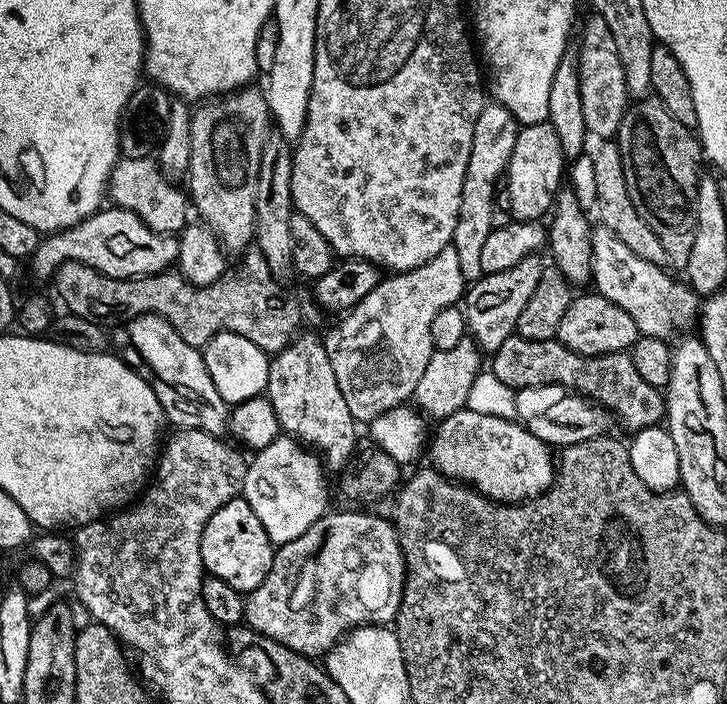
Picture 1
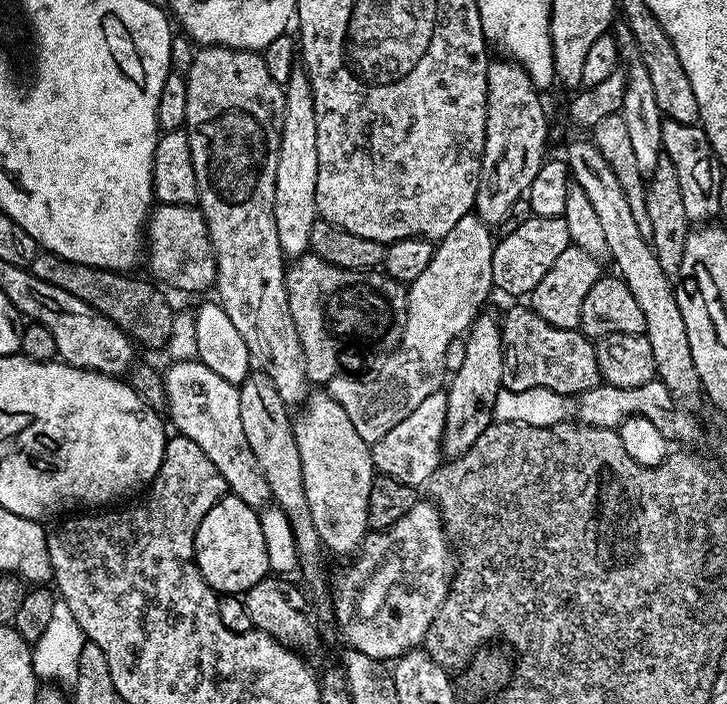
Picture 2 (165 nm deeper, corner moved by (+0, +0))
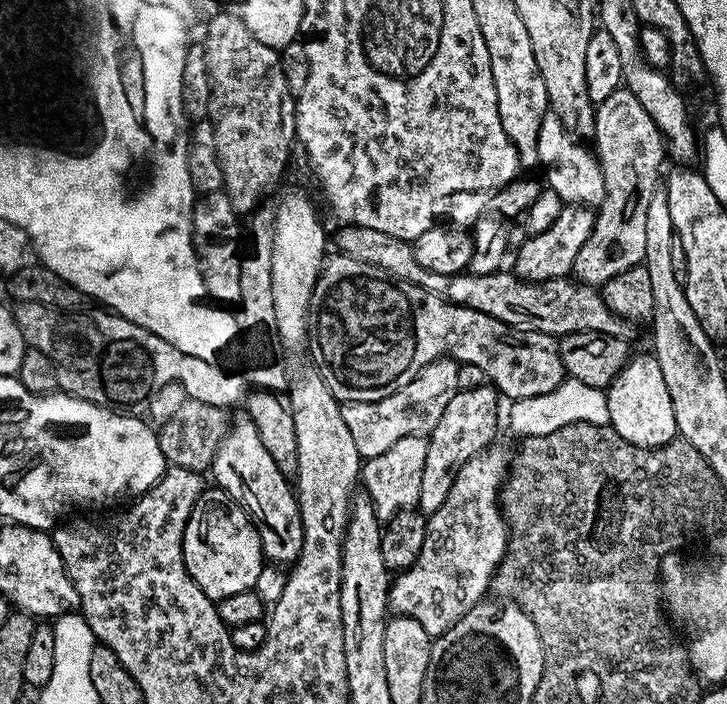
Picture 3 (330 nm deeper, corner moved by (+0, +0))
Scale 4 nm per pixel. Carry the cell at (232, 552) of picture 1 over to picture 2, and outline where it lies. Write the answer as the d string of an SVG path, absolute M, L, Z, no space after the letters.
M226 494L202 518L202 526L198 526L196 535L196 565L202 574L202 578L213 592L217 594L243 594L250 586L254 586L259 580L269 575L270 569L266 558L266 538L262 538L262 526L260 525L260 512L251 508L242 498Z

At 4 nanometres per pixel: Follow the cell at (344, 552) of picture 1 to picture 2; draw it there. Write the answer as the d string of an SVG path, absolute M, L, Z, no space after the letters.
M424 498L417 499L415 506L402 514L402 518L398 518L392 528L369 531L352 562L352 568L346 569L334 580L336 620L340 623L345 638L352 643L349 645L355 651L370 654L370 658L381 662L395 661L405 652L419 649L423 645L426 630L430 629L430 622L433 622L438 614L448 588L452 585L452 577L456 574L458 563L435 504Z

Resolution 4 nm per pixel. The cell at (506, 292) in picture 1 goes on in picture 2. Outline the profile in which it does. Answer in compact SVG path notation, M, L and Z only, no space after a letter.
M481 311L472 327L466 333L466 355L462 367L451 373L447 385L448 409L446 410L446 426L440 447L445 457L461 456L474 442L478 442L478 434L493 423L494 398L500 393L502 382L502 338L500 337L501 321Z

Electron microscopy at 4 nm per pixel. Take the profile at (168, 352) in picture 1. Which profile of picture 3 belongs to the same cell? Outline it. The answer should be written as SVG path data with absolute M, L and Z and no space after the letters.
M247 411L231 413L228 433L217 446L210 467L215 487L221 488L252 519L258 530L265 561L276 566L291 565L302 550L302 518L293 485L278 470L278 462L270 458L270 450L262 446L258 430Z

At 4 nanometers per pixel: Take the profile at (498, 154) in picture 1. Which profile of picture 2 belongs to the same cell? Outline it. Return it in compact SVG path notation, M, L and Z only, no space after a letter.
M496 58L489 63L486 142L474 209L475 215L486 225L498 225L511 214L514 202L527 193L530 182L534 182L534 174L538 174L545 162L548 116L540 96L520 64L507 58Z

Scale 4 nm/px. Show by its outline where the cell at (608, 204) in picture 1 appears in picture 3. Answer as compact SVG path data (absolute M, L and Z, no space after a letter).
M621 86L618 90L614 90L614 94L610 94L610 98L606 98L606 102L595 105L595 110L594 134L591 139L596 143L594 155L600 163L602 178L604 179L604 201L598 205L596 224L592 228L590 238L586 238L586 242L582 245L582 250L578 250L578 256L574 258L571 275L582 284L602 286L606 282L610 282L610 278L615 278L617 274L622 274L623 271L630 270L634 266L638 266L644 262L644 255L646 254L646 206L650 204L650 198L658 186L658 180L656 184L656 178L660 174L660 163L662 163L663 160L666 160L666 145L664 139L660 136L660 131L654 126L654 120L650 118L650 114L646 114L646 110L642 110L641 104L638 103L638 98L634 98L634 94L630 94L628 88Z

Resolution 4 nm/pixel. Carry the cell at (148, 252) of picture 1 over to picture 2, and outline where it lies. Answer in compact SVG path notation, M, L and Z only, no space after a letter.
M157 203L153 207L146 225L146 264L147 260L151 275L161 285L169 284L180 292L204 292L215 285L214 246L210 242L206 218L196 204Z

